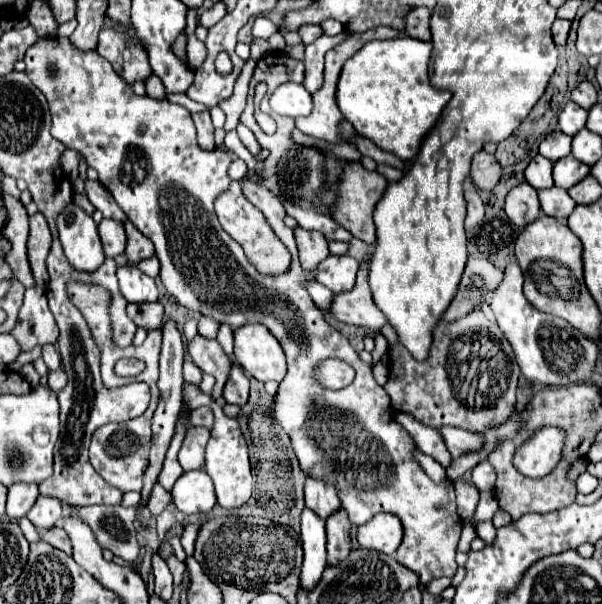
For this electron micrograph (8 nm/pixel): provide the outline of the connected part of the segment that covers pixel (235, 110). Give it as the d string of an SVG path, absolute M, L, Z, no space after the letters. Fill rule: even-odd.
M247 60L245 66L243 66L241 76L239 76L237 82L235 82L235 92L233 92L233 96L227 98L227 100L223 100L223 102L219 104L219 108L221 108L221 110L225 112L225 116L227 116L227 122L225 122L225 130L227 130L227 132L229 132L229 130L235 130L237 124L239 124L239 116L241 116L241 112L243 112L243 108L245 108L247 88L249 88L249 80L251 80L251 76L253 76L253 68L255 68L255 62L253 62L253 60Z

